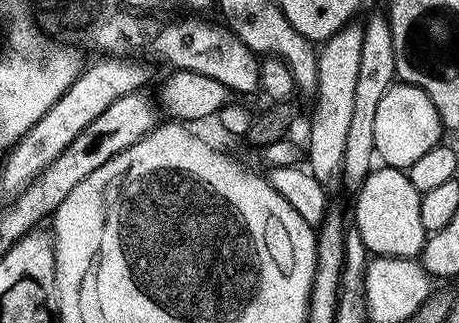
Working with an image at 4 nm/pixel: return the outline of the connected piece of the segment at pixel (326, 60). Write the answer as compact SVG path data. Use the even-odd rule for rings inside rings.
M353 21L329 37L318 50L318 87L313 101L315 115L309 133L310 149L307 167L312 176L319 179L321 185L327 189L332 189L333 186L336 188L340 184L347 130L355 104L355 88L359 77L363 39L363 27Z

